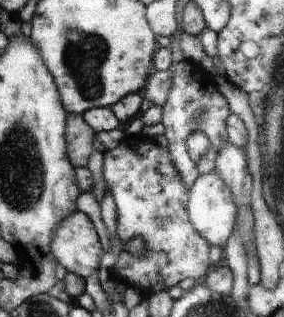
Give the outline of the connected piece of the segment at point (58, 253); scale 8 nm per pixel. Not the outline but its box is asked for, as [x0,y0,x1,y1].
[52,212,101,279]

